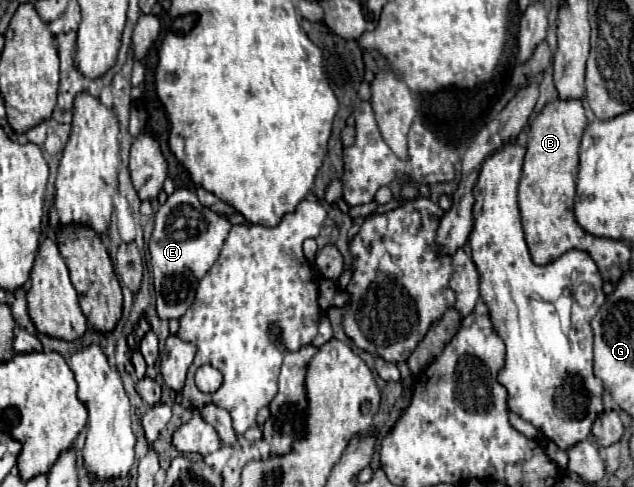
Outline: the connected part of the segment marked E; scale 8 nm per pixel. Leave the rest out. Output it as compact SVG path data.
M178 188L172 196L168 196L154 218L156 220L148 248L156 290L156 312L158 318L172 320L180 318L190 308L196 290L194 284L198 284L198 280L216 262L232 224L210 208L202 206L196 194L186 188Z

